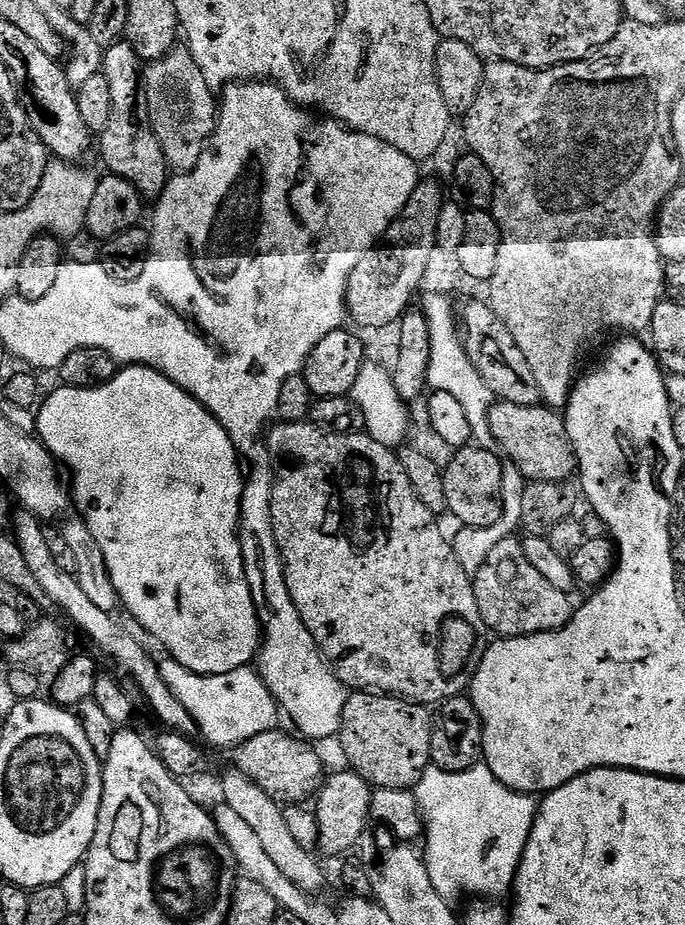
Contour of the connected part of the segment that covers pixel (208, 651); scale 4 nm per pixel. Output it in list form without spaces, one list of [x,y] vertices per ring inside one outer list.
[[[133,364],[121,367],[116,377],[97,388],[60,386],[57,392],[52,392],[49,396],[47,393],[35,417],[38,439],[65,469],[68,467],[72,471],[70,492],[74,497],[74,508],[80,511],[77,512],[79,519],[83,520],[90,534],[94,534],[94,542],[98,542],[98,547],[102,549],[106,558],[106,568],[110,570],[114,588],[120,595],[123,607],[128,607],[129,614],[168,651],[165,653],[171,659],[186,666],[186,670],[203,676],[217,676],[249,667],[257,659],[260,650],[262,625],[258,610],[254,606],[250,582],[246,578],[246,566],[240,545],[240,507],[246,476],[242,471],[242,461],[236,454],[234,442],[230,442],[230,434],[226,434],[226,430],[214,418],[214,414],[201,406],[189,392],[182,390],[182,386],[178,386],[158,370],[145,368],[142,364]]]

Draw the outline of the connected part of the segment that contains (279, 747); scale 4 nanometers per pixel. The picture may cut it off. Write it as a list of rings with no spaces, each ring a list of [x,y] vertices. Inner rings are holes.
[[[273,730],[266,734],[258,734],[246,742],[235,745],[231,749],[231,767],[237,772],[246,774],[250,782],[254,782],[266,794],[270,794],[285,803],[305,803],[323,787],[326,778],[325,768],[318,758],[315,747],[305,739],[300,740],[288,732]]]

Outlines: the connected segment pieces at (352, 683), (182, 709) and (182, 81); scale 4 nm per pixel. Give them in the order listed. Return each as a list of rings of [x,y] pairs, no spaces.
[[[280,422],[275,426],[269,427],[266,433],[266,439],[268,441],[268,449],[272,452],[273,457],[278,458],[278,471],[276,474],[276,485],[272,491],[272,505],[270,506],[270,514],[272,515],[272,521],[274,522],[274,538],[278,542],[278,550],[280,551],[280,557],[284,563],[284,573],[286,574],[286,586],[290,590],[290,598],[294,598],[294,606],[298,610],[301,622],[306,626],[306,630],[310,630],[310,634],[316,639],[316,647],[320,649],[325,660],[328,661],[333,672],[339,677],[340,681],[344,683],[345,689],[355,690],[357,692],[379,692],[381,694],[387,694],[389,696],[401,696],[404,700],[412,700],[416,704],[423,704],[425,706],[437,706],[443,705],[445,701],[451,700],[452,697],[459,697],[461,693],[465,691],[466,685],[462,682],[454,682],[448,680],[442,674],[442,666],[440,665],[440,637],[444,631],[444,624],[451,616],[457,616],[462,618],[466,622],[470,622],[474,625],[481,623],[480,611],[478,610],[478,598],[474,594],[474,580],[466,570],[459,564],[458,558],[455,556],[455,550],[453,548],[453,541],[447,536],[444,537],[442,529],[436,525],[438,520],[437,513],[431,512],[423,502],[418,498],[418,494],[414,494],[414,486],[410,486],[410,478],[404,472],[403,459],[393,449],[386,447],[382,442],[378,442],[373,436],[365,434],[363,431],[359,432],[336,432],[340,430],[329,430],[327,427],[319,424],[313,424],[311,422],[301,423],[287,423]]]
[[[20,510],[15,513],[14,524],[15,520],[14,539],[19,544],[22,554],[26,558],[26,566],[30,566],[30,574],[34,574],[34,582],[38,582],[43,595],[45,597],[48,595],[102,651],[113,656],[132,675],[132,680],[140,687],[145,702],[152,707],[153,714],[164,723],[165,729],[181,734],[195,733],[197,727],[194,718],[186,710],[186,706],[182,706],[182,702],[178,702],[174,690],[170,690],[170,686],[166,686],[160,673],[159,663],[155,659],[152,661],[151,654],[115,620],[117,617],[113,613],[101,610],[85,594],[73,573],[62,570],[62,566],[58,566],[54,554],[50,554],[50,546],[46,542],[46,534],[44,533],[45,525],[40,517],[35,516],[33,512]]]
[[[186,46],[170,49],[162,58],[143,69],[144,93],[148,103],[148,121],[162,146],[169,169],[188,172],[202,158],[218,119],[218,100],[214,90],[202,78],[194,54]]]

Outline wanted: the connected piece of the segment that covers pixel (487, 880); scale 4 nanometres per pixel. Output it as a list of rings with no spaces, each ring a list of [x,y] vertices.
[[[483,762],[464,773],[447,773],[446,770],[429,766],[414,791],[418,806],[424,812],[426,835],[422,840],[422,855],[430,882],[434,882],[434,890],[445,898],[460,896],[463,892],[480,896],[476,898],[500,898],[496,896],[504,896],[507,892],[509,895],[516,883],[516,875],[536,821],[537,801],[531,795],[510,791],[505,784],[498,782],[498,778],[494,778]]]

